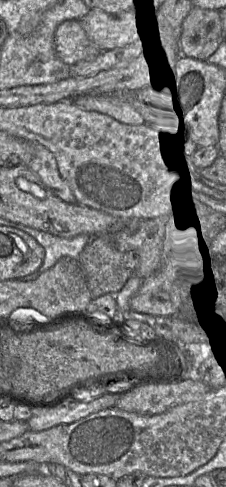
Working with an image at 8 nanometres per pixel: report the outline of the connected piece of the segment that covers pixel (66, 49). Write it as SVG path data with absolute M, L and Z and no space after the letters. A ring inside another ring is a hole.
M67 20L57 27L55 50L57 56L69 66L92 60L101 53L88 38L79 20Z

